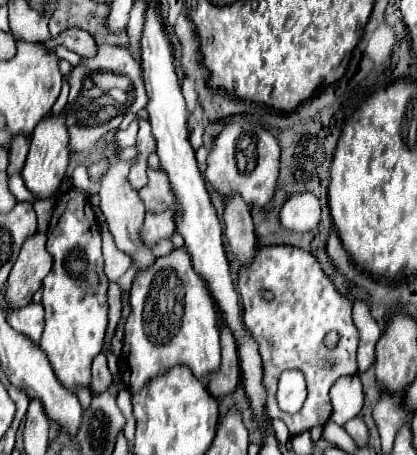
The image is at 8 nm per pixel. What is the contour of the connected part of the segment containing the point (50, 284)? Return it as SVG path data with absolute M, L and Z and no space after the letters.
M69 189L57 201L47 237L47 251L53 257L53 269L43 281L45 331L39 347L53 365L55 377L67 389L75 389L77 385L89 385L91 361L103 349L107 327L107 287L99 283L101 231L93 213L89 215L85 193Z

